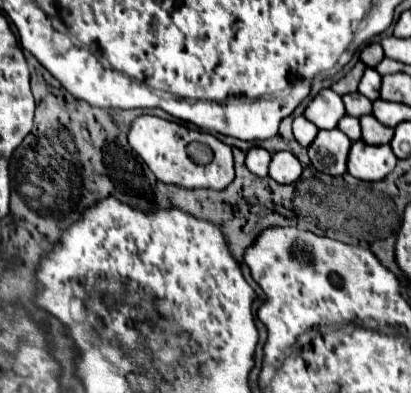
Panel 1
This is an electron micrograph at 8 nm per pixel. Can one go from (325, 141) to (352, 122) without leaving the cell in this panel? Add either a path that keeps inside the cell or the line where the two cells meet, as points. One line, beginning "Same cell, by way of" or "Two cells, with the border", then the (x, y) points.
Two cells, with the border (337, 128), (340, 129), (342, 133), (345, 133), (350, 138), (350, 141), (353, 142)

